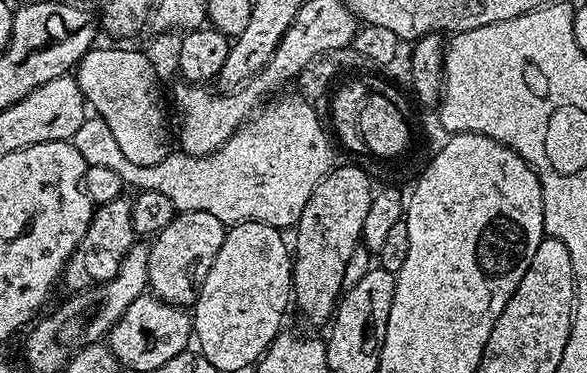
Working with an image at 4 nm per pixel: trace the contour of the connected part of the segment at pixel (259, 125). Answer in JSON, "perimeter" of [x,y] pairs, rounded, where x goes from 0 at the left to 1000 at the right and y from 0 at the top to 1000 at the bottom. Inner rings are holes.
{"perimeter":[[[496,249],[482,265],[470,268],[468,276],[457,276],[399,351],[395,367],[388,367],[388,378],[375,389],[375,399],[341,418],[288,410],[269,440],[250,448],[228,442],[211,421],[210,402],[191,367],[184,335],[169,314],[147,316],[136,346],[129,346],[123,381],[136,421],[143,421],[148,448],[172,442],[193,453],[216,504],[232,501],[237,515],[279,517],[303,566],[361,571],[361,582],[387,603],[448,598],[475,614],[499,611],[511,571],[518,571],[518,550],[525,550],[525,528],[532,528],[538,496],[545,496],[550,475],[571,445],[569,405],[562,397],[566,373],[552,330],[549,343],[549,330],[535,300],[537,279],[530,268]]]}

